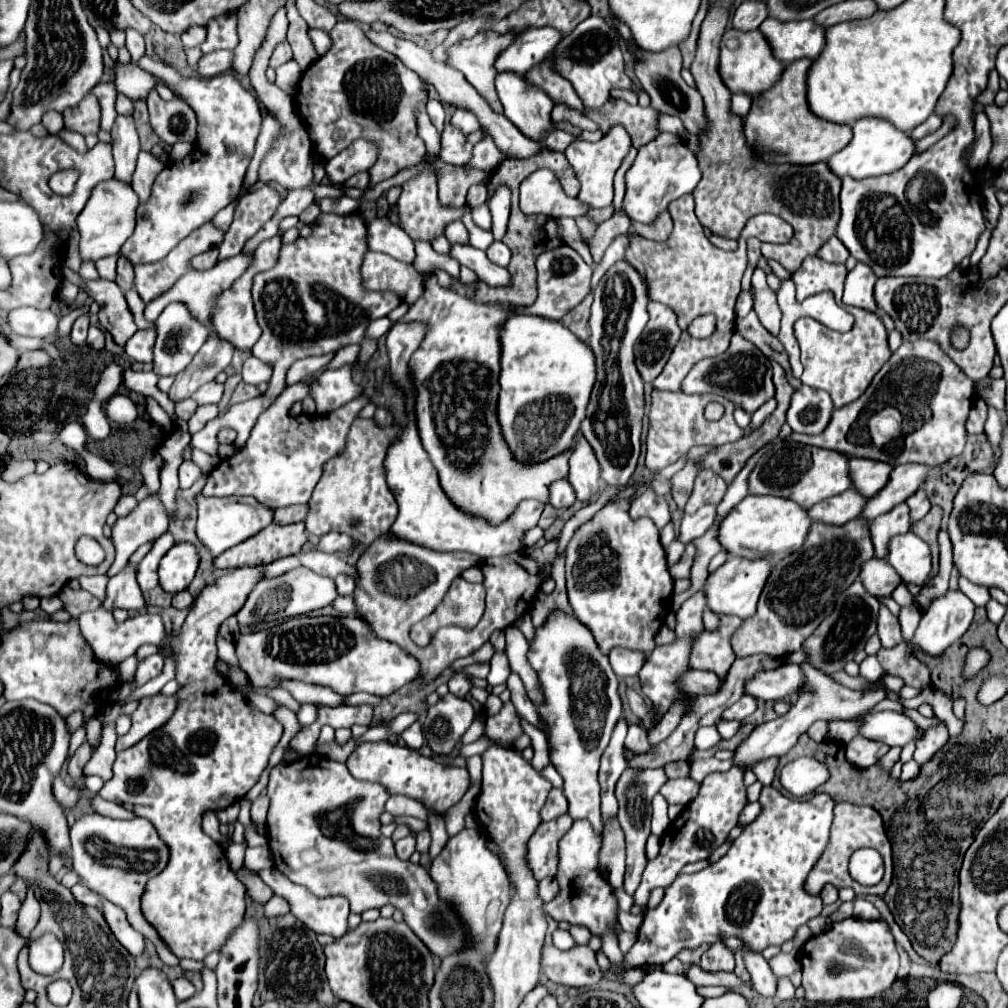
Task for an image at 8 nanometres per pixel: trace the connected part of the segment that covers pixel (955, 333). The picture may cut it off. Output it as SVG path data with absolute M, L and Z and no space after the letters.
M956 326L950 334L950 344L956 348L956 350L964 350L968 346L968 340L970 340L970 334L966 328L962 326Z

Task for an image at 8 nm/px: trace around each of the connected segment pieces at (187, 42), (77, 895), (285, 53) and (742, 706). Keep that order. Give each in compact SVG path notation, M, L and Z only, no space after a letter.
M192 26L182 34L182 42L186 48L200 46L206 40L206 28L204 26Z
M78 882L76 886L72 886L70 892L72 892L74 900L78 900L78 904L96 904L100 900L100 896L94 894L92 890L88 890L82 882Z
M285 40L274 48L272 52L272 58L270 58L269 66L276 69L280 65L286 63L286 60L292 58L292 52L290 52L290 45Z
M744 694L736 704L732 704L728 710L722 712L720 720L740 720L740 718L748 718L754 710L756 710L756 698Z

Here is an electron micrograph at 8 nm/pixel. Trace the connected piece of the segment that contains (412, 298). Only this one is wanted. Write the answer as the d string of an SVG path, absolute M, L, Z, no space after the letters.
M368 252L366 254L364 264L362 264L362 278L364 278L366 288L370 288L370 290L394 290L400 294L400 298L406 304L414 304L424 292L424 278L412 268L412 264L398 262L392 256L380 254L380 252Z

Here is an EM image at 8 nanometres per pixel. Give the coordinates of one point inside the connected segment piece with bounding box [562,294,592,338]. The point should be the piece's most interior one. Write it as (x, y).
(577, 320)

